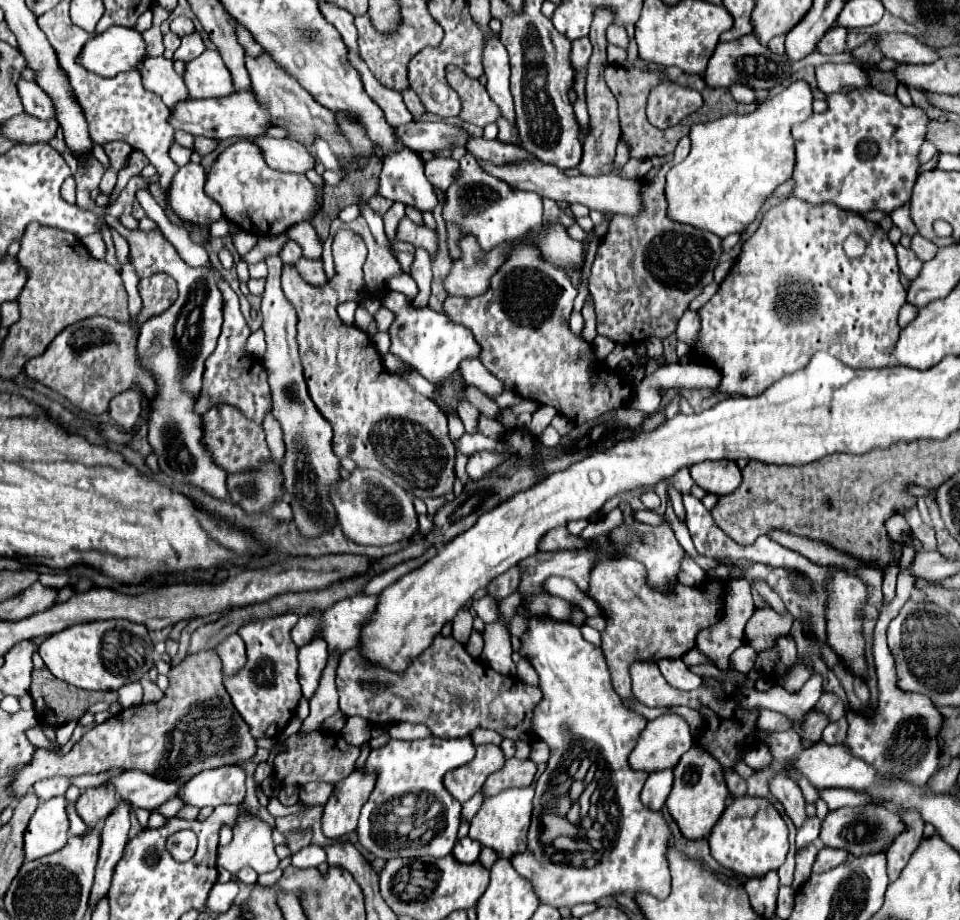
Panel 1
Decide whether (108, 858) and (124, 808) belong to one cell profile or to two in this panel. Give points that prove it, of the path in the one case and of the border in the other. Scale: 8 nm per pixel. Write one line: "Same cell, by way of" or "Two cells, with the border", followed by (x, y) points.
Same cell, by way of (112, 857)

